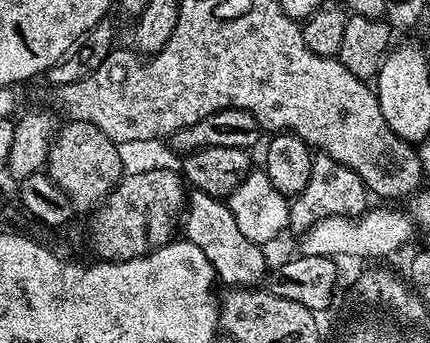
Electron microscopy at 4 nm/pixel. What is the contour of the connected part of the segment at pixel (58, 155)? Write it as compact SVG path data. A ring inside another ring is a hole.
M67 120L58 130L52 147L48 151L45 172L68 195L72 207L79 214L86 215L98 208L102 200L109 195L124 176L122 169L122 153L119 146L100 127L92 127L92 123Z

